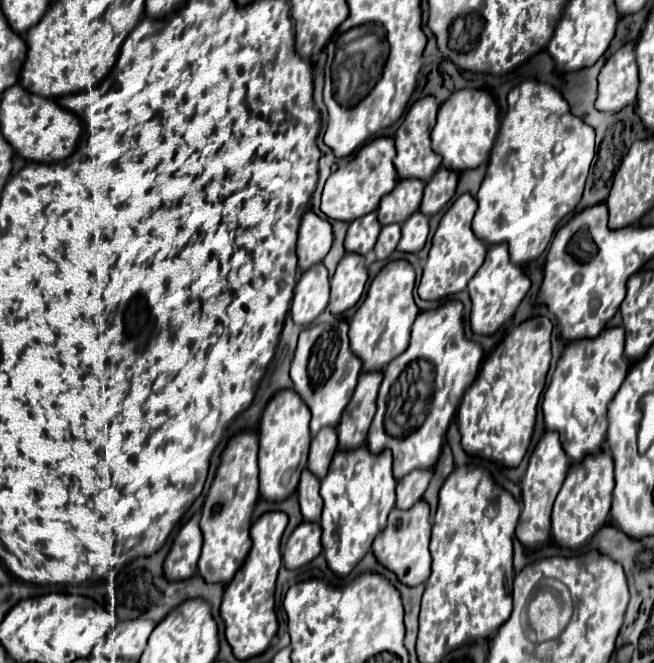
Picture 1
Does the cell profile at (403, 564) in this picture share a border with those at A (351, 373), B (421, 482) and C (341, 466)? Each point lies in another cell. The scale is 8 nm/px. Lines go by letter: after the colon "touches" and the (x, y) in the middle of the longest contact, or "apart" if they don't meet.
A: apart
B: touches (409, 507)
C: touches (383, 529)

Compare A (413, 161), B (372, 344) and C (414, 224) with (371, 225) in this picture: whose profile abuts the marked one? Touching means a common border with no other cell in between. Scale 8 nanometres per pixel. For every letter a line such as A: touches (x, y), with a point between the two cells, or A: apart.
A: apart
B: apart
C: apart

